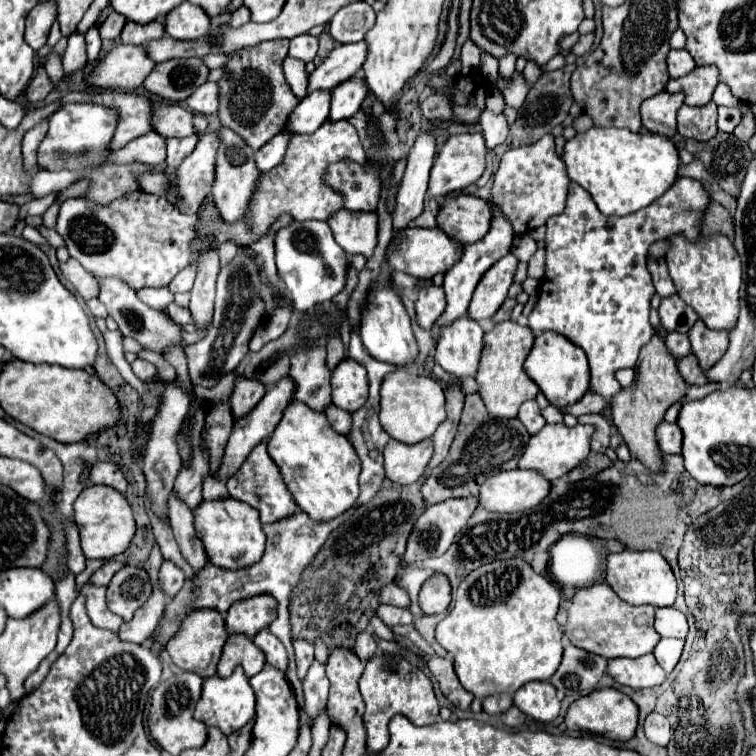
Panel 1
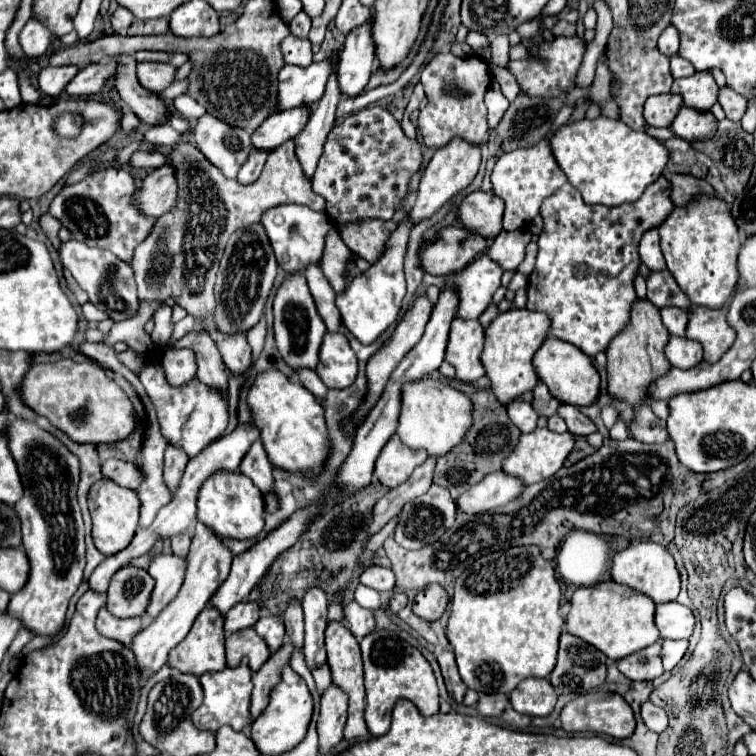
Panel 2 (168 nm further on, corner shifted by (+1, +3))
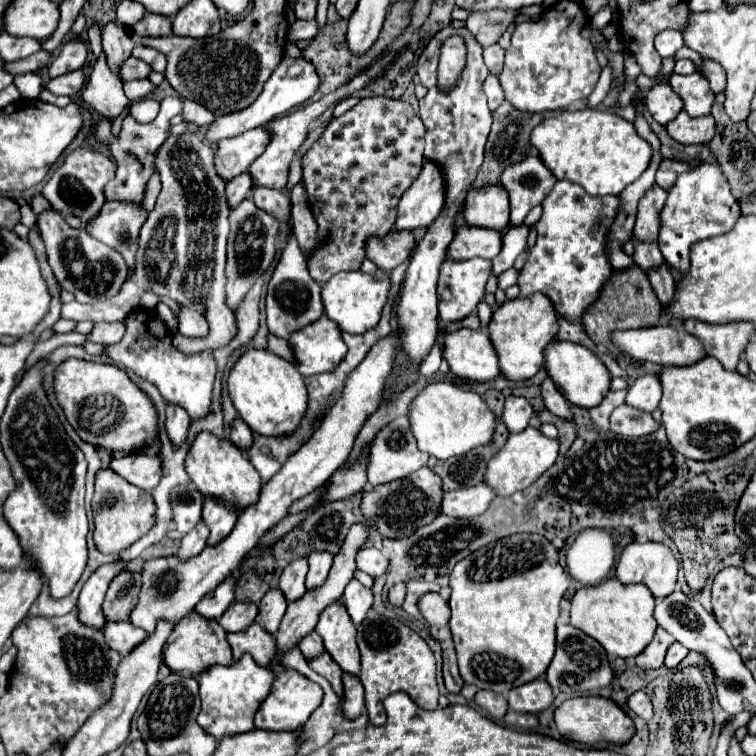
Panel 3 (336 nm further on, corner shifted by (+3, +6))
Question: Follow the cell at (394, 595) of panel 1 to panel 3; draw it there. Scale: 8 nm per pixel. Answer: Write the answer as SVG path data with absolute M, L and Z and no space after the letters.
M360 548L356 554L356 566L370 574L372 578L378 578L388 568L388 558L378 548Z

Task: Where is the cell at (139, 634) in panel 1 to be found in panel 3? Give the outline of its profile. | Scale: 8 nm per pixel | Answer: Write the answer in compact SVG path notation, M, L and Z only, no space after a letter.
M200 520L184 538L182 538L182 546L180 546L180 552L176 554L178 558L192 558L196 554L200 554L206 546L206 540L208 540L208 528L206 524Z

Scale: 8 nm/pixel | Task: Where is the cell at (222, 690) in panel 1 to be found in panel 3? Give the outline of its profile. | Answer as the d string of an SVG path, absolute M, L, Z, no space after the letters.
M244 654L232 666L212 666L200 678L200 698L202 712L198 714L198 724L218 742L226 736L244 734L254 730L254 714L260 708L262 700L270 694L272 682L276 680L276 672L264 666L258 666L250 654Z

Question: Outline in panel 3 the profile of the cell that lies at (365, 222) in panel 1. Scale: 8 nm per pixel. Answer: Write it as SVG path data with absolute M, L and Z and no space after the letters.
M390 232L384 238L368 240L368 258L384 272L392 272L396 266L406 262L416 246L412 232Z

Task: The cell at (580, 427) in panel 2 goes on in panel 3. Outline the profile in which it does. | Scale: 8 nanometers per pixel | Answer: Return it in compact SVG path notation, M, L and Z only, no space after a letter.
M550 378L542 380L542 384L540 384L540 396L544 400L544 406L552 414L556 414L560 418L572 418L572 412L568 408L568 402L564 400L564 396L558 392L558 388L554 386L554 382Z

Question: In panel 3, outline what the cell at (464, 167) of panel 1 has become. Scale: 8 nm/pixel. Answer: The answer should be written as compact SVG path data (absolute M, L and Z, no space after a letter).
M426 162L414 184L402 194L396 230L426 228L444 206L444 176L434 162Z

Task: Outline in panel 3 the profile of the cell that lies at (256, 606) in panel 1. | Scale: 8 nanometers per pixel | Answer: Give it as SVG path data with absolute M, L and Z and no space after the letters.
M234 602L228 606L228 610L218 618L220 626L226 632L242 632L246 630L258 614L256 604L246 604L246 602Z

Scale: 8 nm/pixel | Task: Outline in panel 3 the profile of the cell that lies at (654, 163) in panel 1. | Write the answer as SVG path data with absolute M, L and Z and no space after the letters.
M590 108L564 110L554 118L546 118L542 124L538 124L532 130L530 146L538 150L542 162L558 180L572 180L592 196L608 196L608 194L618 196L628 184L632 184L648 168L652 156L650 144L636 134L632 122L624 120L618 114L604 112L604 110L590 110Z

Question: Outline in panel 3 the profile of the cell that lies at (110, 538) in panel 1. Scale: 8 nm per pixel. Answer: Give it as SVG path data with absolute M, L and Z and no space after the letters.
M104 468L96 474L96 498L106 498L106 494L114 496L114 504L102 504L96 508L96 516L94 516L94 542L96 548L102 554L112 554L118 556L122 550L130 548L138 538L142 538L152 526L154 526L154 516L156 516L156 504L152 500L152 496L136 486L132 486L130 482L126 482L124 478L120 478L114 470Z

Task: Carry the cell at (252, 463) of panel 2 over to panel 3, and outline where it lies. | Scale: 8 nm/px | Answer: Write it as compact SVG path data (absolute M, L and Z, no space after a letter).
M234 418L234 422L228 426L228 438L242 450L248 450L248 446L252 446L252 430L248 428L248 424L240 418Z

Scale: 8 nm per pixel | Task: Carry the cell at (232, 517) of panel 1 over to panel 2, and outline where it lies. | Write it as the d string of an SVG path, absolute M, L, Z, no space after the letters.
M222 473L222 477L210 477L210 481L202 485L198 493L198 521L222 539L254 539L264 529L264 499L248 477Z

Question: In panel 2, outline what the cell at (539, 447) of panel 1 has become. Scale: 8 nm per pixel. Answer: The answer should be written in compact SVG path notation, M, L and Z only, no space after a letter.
M536 427L532 433L522 435L520 443L514 447L514 451L510 453L510 457L506 457L506 461L502 463L502 471L510 473L510 475L518 475L524 479L526 485L538 483L550 475L554 475L566 461L566 457L570 455L570 451L574 449L576 437L566 431L566 433L554 433L548 427Z

